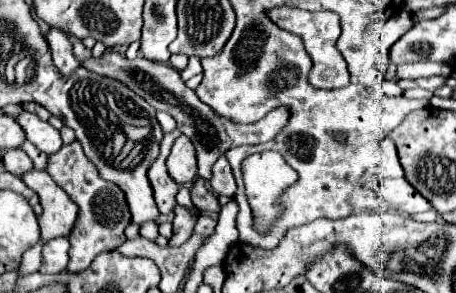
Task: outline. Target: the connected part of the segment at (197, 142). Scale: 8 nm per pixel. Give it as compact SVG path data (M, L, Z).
M104 53L98 59L88 59L82 63L86 69L96 71L100 75L112 77L122 81L124 85L128 85L132 91L140 93L140 97L144 97L154 109L158 111L166 111L170 113L176 123L178 129L192 141L192 145L196 147L196 157L198 157L198 175L200 177L210 177L210 169L216 163L216 159L220 155L224 155L228 149L240 145L240 143L266 143L272 141L276 137L278 131L282 131L290 119L290 109L288 107L276 107L272 109L262 121L252 123L252 125L236 125L224 117L218 117L208 105L204 105L196 93L192 89L188 89L180 77L180 73L164 63L152 63L146 61L144 57L138 57L134 61L126 59L120 53Z

